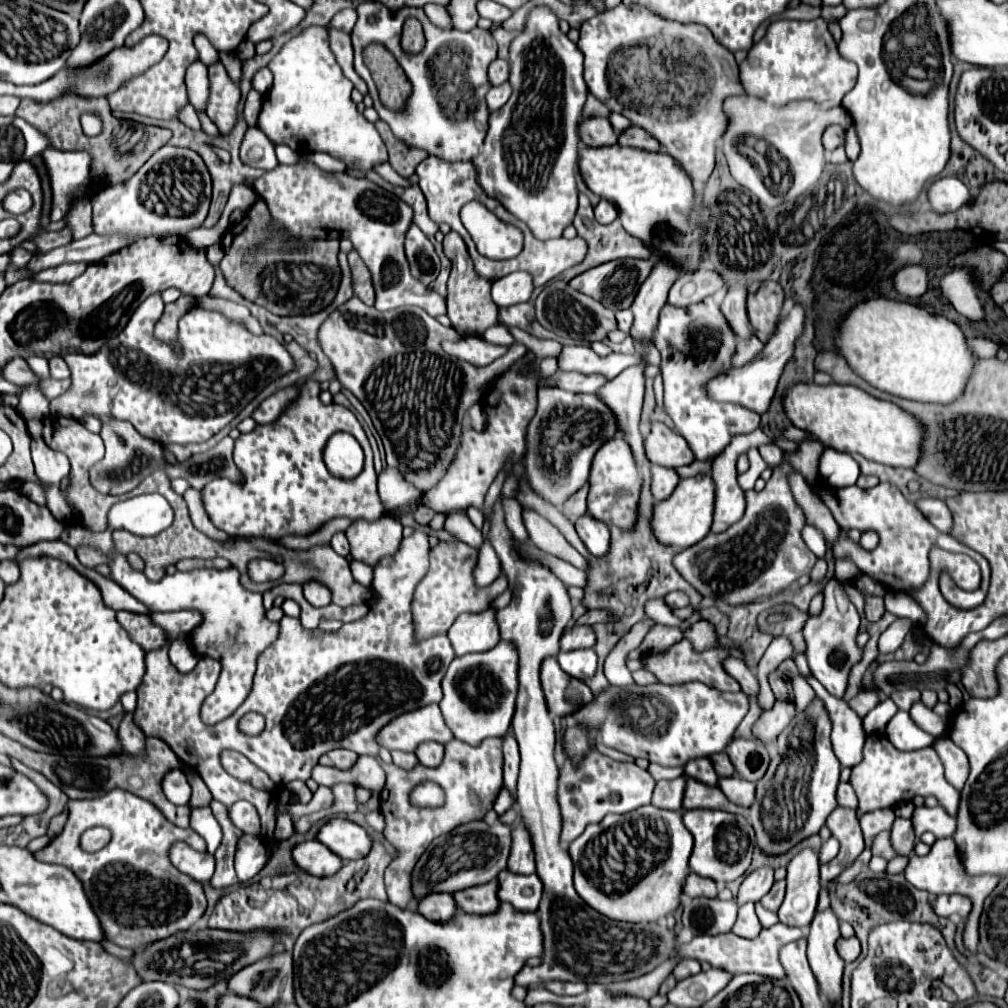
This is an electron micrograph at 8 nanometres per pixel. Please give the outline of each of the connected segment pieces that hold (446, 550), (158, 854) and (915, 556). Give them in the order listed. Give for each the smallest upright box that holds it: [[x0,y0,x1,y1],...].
[[412,544,506,638],[34,788,206,950],[816,482,991,609]]

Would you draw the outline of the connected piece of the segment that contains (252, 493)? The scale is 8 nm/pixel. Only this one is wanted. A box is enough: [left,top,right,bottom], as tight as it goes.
[202,380,384,538]

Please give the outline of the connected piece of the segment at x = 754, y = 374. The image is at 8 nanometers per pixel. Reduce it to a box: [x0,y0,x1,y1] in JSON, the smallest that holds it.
[708,304,806,414]

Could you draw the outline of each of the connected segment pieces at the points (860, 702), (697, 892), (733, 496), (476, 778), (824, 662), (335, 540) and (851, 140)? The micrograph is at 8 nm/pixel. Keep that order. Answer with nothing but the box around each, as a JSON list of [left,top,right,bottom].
[[850,690,878,718],[684,874,718,898],[712,428,774,534],[380,738,504,908],[802,580,862,698],[330,532,350,556],[846,134,860,162]]

